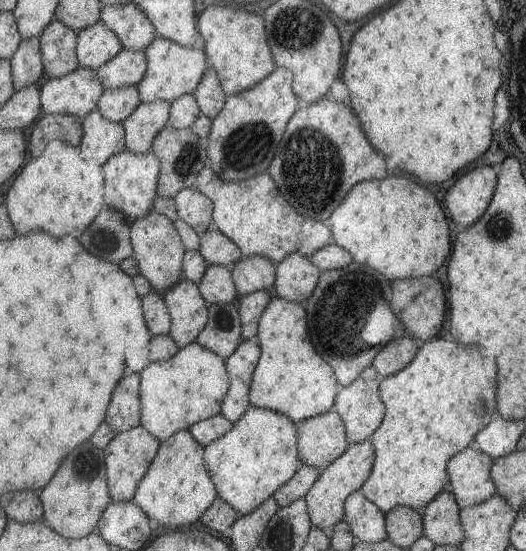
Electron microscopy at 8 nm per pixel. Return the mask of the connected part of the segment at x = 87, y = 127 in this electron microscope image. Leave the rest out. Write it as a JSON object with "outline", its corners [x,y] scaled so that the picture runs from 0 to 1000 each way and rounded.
{"outline":[[[183,198],[154,220],[156,247],[150,270],[160,287],[196,299],[213,281],[238,270],[232,223],[202,218]]]}

